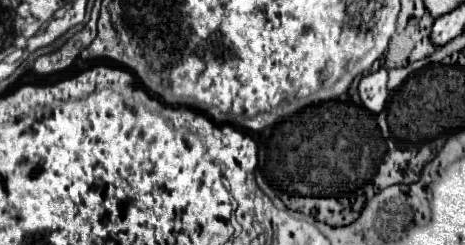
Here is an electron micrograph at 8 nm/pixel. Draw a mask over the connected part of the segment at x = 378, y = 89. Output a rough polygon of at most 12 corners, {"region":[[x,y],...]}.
{"region":[[388,70],[360,80],[362,104],[374,114],[388,98]]}

